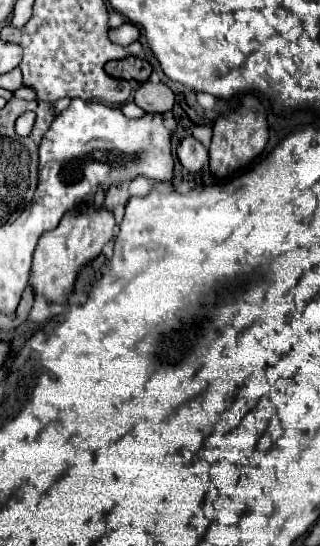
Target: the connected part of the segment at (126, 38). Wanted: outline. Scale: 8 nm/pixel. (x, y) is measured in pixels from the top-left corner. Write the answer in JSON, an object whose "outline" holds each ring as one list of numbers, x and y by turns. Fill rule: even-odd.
{"outline":[[123,23,121,27,109,31,109,39,111,39,113,43,117,43,117,45,123,45,123,47,131,45,133,41,137,41,139,35,141,35,141,33,139,33,139,29,137,29,133,23]]}

